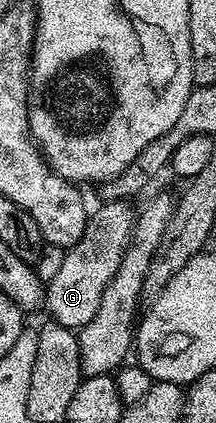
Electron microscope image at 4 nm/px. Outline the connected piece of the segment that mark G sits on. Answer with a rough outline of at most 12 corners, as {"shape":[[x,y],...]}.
{"shape":[[123,202],[87,218],[44,305],[78,330],[99,307],[133,232]]}

